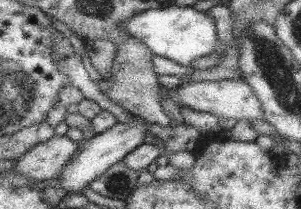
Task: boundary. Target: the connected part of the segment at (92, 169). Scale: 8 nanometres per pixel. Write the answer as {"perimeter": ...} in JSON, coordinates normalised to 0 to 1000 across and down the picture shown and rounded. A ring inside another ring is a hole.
{"perimeter":[[[442,555],[432,579],[389,589],[346,632],[319,641],[299,670],[276,670],[262,694],[266,713],[252,727],[252,746],[206,804],[206,823],[199,823],[189,856],[206,904],[219,904],[229,923],[266,923],[276,900],[292,890],[302,866],[312,866],[319,847],[332,847],[362,799],[405,775],[412,751],[475,694],[478,660],[498,627],[492,627],[492,579],[485,569]]]}

